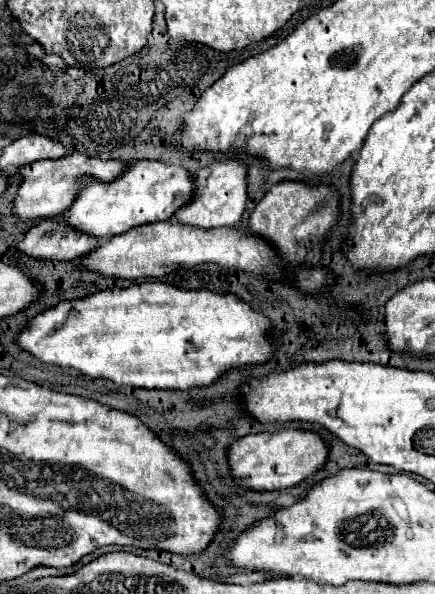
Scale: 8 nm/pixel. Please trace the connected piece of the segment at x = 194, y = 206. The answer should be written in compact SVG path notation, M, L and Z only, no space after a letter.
M239 158L215 160L213 164L197 170L195 174L195 198L191 204L179 208L175 220L181 224L197 224L199 228L235 226L245 210L247 202L247 164Z

